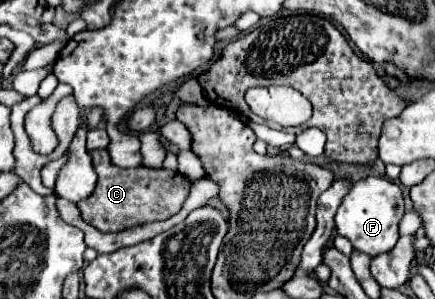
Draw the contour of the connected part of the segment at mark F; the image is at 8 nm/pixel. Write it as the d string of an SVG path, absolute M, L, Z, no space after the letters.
M366 177L356 181L342 199L336 213L336 231L338 235L350 239L356 251L374 257L394 248L400 235L398 225L404 213L404 197L394 181L386 177Z

